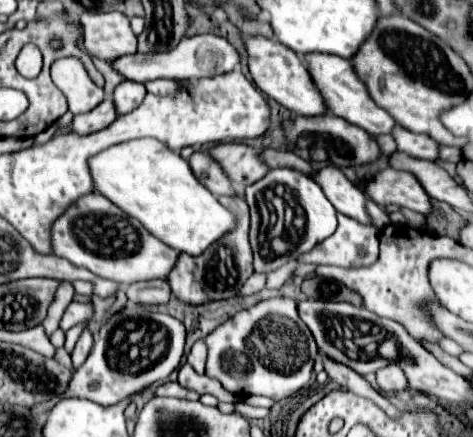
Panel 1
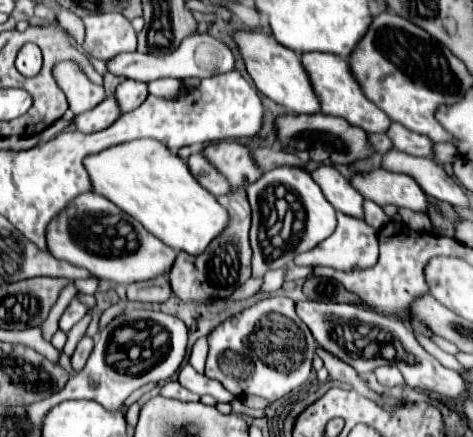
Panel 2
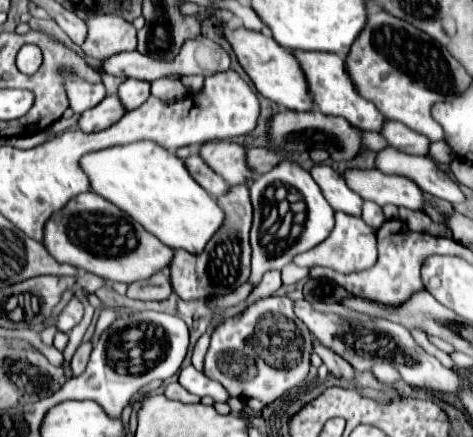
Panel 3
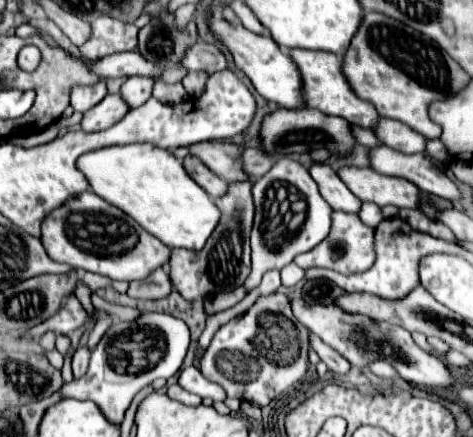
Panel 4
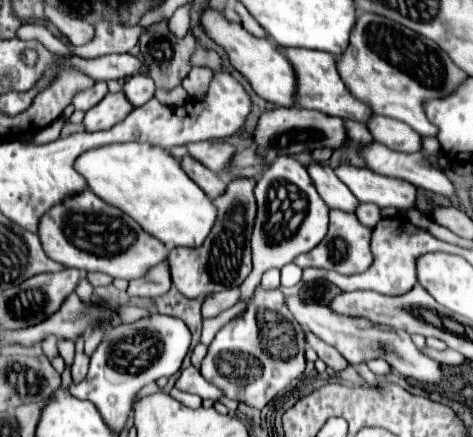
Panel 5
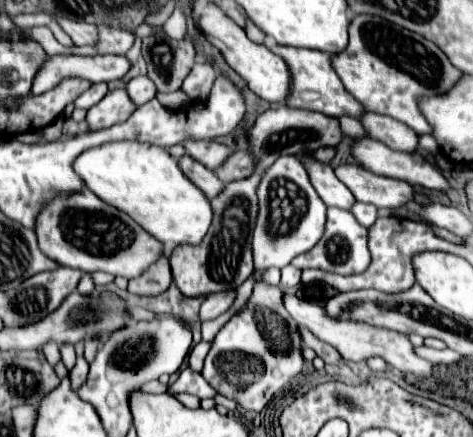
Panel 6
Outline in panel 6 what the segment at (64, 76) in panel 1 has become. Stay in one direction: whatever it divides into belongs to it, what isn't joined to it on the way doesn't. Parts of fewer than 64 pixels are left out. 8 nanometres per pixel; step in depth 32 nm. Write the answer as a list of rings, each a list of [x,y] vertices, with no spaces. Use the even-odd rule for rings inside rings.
[[[98,82],[98,84],[92,84],[74,104],[76,104],[76,108],[90,108],[90,106],[94,106],[96,102],[100,102],[102,98],[104,98],[104,94],[108,92],[108,86],[106,86],[106,82]]]

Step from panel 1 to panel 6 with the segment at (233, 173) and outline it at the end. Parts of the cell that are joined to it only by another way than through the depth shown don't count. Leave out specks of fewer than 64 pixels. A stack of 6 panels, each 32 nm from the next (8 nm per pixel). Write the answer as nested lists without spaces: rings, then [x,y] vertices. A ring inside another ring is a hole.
[[[188,140],[182,144],[188,152],[188,156],[192,156],[194,160],[202,162],[206,168],[216,170],[230,154],[230,148],[214,142],[214,140]]]

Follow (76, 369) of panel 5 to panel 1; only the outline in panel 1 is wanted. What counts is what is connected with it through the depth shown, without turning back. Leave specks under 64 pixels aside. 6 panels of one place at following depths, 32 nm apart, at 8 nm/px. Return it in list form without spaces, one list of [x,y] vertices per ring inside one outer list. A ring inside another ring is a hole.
[[[86,328],[86,330],[82,332],[82,336],[80,336],[74,352],[72,352],[72,364],[74,364],[74,368],[80,368],[80,366],[84,364],[84,360],[86,360],[88,354],[90,354],[90,350],[92,350],[92,334],[90,334],[90,330]]]

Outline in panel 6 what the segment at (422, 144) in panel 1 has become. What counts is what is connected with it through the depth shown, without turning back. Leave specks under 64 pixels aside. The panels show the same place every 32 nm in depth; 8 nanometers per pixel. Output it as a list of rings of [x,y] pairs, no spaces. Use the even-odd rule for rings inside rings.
[[[364,112],[364,116],[360,116],[358,120],[362,122],[362,126],[370,138],[380,140],[394,150],[414,152],[418,146],[418,134],[394,118],[388,118],[384,114],[376,114],[376,112]]]

